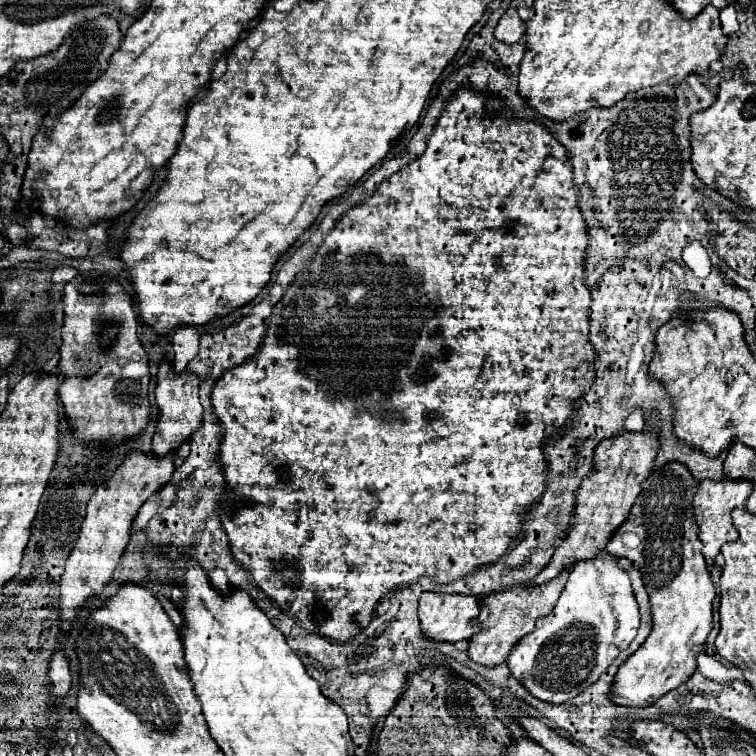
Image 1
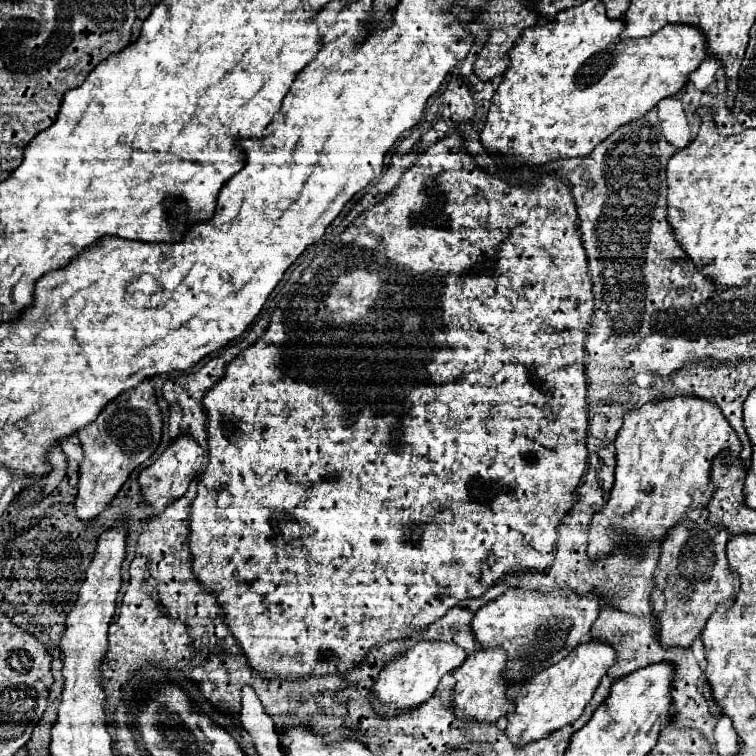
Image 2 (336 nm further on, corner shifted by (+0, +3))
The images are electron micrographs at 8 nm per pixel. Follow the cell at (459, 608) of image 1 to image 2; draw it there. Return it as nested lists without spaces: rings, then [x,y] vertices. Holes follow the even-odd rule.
[[[442,640],[416,642],[404,654],[396,656],[384,664],[380,678],[376,680],[376,684],[372,688],[376,712],[382,716],[392,716],[398,710],[408,710],[408,708],[414,708],[414,706],[426,702],[434,694],[440,678],[446,672],[452,672],[454,668],[458,668],[458,664],[462,664],[462,660],[466,660],[466,652],[464,652],[464,648],[460,648],[454,642],[442,642]]]

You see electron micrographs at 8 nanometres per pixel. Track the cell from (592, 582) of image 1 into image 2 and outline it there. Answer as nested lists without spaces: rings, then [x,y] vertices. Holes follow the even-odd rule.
[[[590,638],[578,644],[564,660],[536,672],[530,680],[520,682],[512,688],[514,698],[514,712],[510,712],[506,734],[514,744],[528,744],[532,740],[546,738],[550,732],[574,722],[582,712],[584,706],[590,702],[594,688],[600,684],[600,678],[608,672],[608,668],[618,660],[618,652],[608,640]]]

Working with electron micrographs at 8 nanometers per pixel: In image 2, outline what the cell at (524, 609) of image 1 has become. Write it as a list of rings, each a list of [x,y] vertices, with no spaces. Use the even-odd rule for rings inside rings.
[[[480,648],[478,652],[470,654],[462,666],[458,666],[452,676],[456,678],[454,686],[454,710],[460,720],[476,718],[482,722],[496,722],[500,716],[514,710],[514,702],[506,696],[506,652],[502,648]]]

